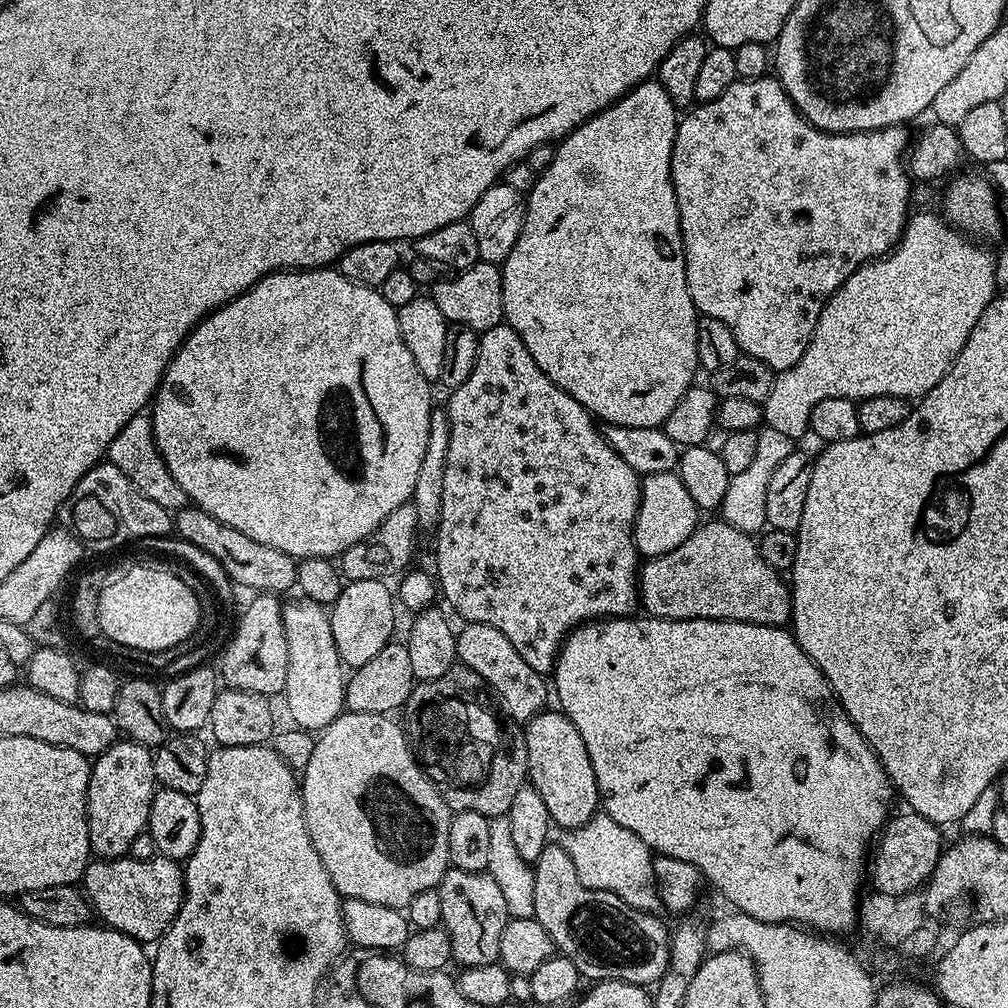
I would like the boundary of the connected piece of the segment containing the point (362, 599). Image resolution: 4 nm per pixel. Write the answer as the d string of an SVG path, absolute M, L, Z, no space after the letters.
M382 580L345 583L342 594L330 605L330 630L334 634L334 646L340 655L340 663L349 669L362 666L382 650L392 639L396 628L397 601L394 592Z

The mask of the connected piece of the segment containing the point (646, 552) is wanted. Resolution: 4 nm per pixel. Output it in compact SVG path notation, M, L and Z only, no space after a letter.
M676 472L643 477L640 485L640 505L632 531L636 551L641 557L655 558L670 554L670 550L678 550L678 546L682 546L682 542L690 538L701 520L701 509L697 508L694 498L690 498L686 486L682 486L682 478Z

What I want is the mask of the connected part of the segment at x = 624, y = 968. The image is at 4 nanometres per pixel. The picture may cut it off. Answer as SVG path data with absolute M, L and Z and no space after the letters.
M549 843L538 854L534 865L534 919L542 922L542 930L550 934L555 951L577 967L579 975L588 982L624 980L627 984L655 985L664 977L670 958L669 925L664 925L651 911L630 906L616 892L594 890L582 886L576 879L574 862L559 843Z

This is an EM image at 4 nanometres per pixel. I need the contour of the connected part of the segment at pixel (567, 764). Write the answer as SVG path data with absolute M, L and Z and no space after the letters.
M545 710L531 716L523 725L524 741L526 742L526 758L528 759L528 780L533 788L542 794L542 802L546 802L546 810L550 814L553 825L560 830L580 828L590 818L597 815L601 807L598 782L594 778L594 766L590 766L590 754L586 754L586 742L582 742L582 734L570 722L570 718L559 710Z

